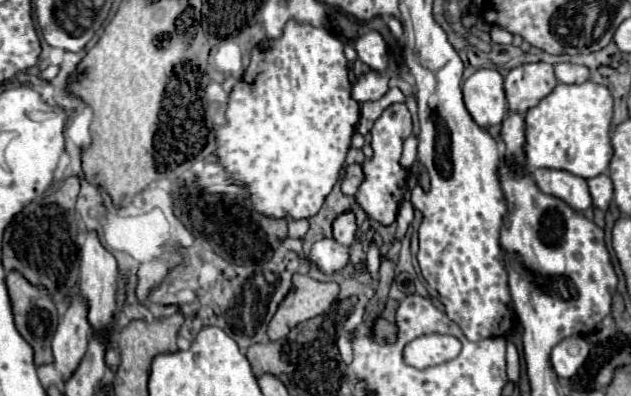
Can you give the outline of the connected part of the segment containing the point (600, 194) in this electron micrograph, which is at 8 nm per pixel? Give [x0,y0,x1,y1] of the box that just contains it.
[586,175,614,211]

